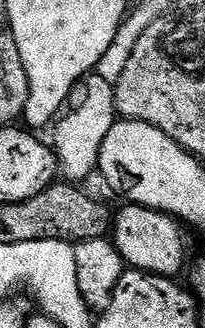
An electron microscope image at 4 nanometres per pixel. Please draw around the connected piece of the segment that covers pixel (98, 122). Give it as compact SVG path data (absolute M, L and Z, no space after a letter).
M97 73L88 75L85 79L88 85L87 100L79 109L68 111L53 128L54 139L52 146L59 161L59 168L63 178L73 184L84 183L97 170L99 153L108 132L118 121L115 109L115 86L105 81Z

